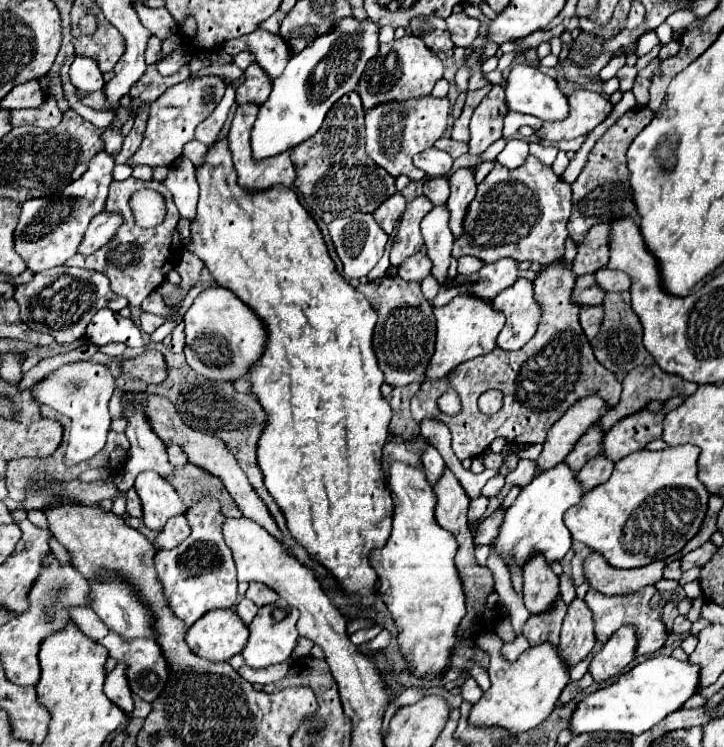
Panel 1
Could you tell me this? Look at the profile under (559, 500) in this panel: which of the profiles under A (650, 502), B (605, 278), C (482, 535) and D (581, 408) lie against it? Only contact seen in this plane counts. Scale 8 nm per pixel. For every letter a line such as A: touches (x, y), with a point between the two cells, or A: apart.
A: touches (565, 513)
B: apart
C: touches (501, 524)
D: touches (551, 467)

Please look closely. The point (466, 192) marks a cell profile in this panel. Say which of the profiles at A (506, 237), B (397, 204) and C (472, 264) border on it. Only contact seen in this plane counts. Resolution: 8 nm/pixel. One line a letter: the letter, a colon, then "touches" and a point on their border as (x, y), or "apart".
A: touches (465, 212)
B: apart
C: apart

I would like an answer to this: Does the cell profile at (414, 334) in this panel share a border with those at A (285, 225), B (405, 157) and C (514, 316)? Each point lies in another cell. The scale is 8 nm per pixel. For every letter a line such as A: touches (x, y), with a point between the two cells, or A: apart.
A: touches (372, 332)
B: apart
C: apart

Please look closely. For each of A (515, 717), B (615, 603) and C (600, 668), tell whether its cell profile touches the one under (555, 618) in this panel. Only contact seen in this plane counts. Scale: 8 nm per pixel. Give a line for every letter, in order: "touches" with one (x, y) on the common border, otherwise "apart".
A: touches (543, 641)
B: apart
C: apart

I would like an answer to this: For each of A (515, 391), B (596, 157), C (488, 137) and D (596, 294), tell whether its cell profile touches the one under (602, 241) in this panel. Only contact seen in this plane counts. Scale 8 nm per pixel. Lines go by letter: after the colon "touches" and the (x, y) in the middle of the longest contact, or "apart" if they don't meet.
A: touches (573, 270)
B: touches (593, 226)
C: apart
D: touches (586, 274)

